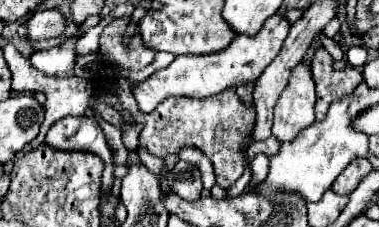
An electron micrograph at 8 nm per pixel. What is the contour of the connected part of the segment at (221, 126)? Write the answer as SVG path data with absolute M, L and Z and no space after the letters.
M115 75L115 77L107 79L105 85L119 95L123 107L135 117L137 123L141 123L145 127L139 135L139 141L141 141L141 145L145 145L149 149L149 153L153 153L157 157L165 157L169 153L177 153L181 147L195 145L211 159L219 187L227 189L243 175L245 157L241 151L241 143L245 139L249 139L253 133L255 107L245 107L239 101L235 89L225 89L223 93L219 93L215 97L207 97L207 99L169 97L167 101L159 103L155 111L145 115L145 113L139 113L137 103L131 95L133 85L125 77Z

